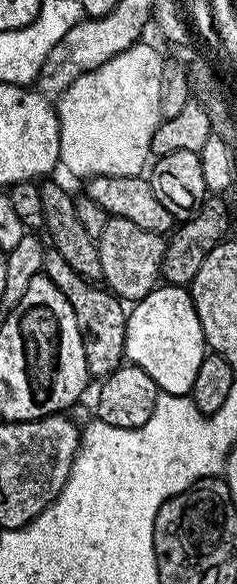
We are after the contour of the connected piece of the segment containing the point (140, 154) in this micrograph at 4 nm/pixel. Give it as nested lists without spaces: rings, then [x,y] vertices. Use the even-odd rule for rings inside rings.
[[[141,40],[136,45],[123,50],[122,53],[107,58],[98,68],[79,74],[66,87],[64,93],[59,95],[56,114],[60,118],[60,166],[63,169],[68,169],[72,174],[77,174],[81,180],[87,180],[94,176],[140,176],[145,173],[146,167],[149,165],[150,155],[152,154],[152,137],[162,121],[160,102],[163,100],[163,66],[166,62],[163,57],[160,58],[159,52],[154,47],[147,46],[146,42]]]

